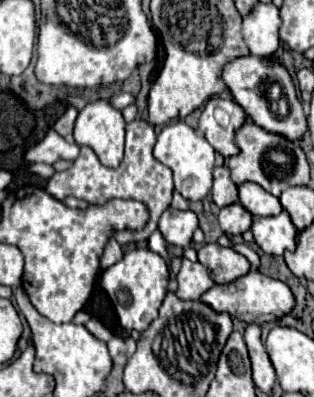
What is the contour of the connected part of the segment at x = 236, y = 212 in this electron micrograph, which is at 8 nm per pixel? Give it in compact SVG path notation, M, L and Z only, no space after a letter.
M238 202L232 204L232 206L222 208L220 214L218 214L218 220L220 220L222 230L224 230L230 238L236 238L236 236L244 234L244 232L250 230L250 226L252 226L252 214L250 214L248 210L244 210Z

